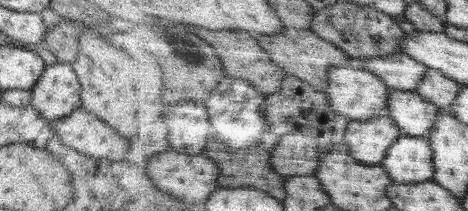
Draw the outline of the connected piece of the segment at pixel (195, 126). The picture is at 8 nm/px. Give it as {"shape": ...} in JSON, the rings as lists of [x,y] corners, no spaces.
{"shape":[[[182,102],[168,114],[172,128],[170,140],[176,150],[189,155],[200,155],[213,139],[214,129],[206,102]]]}

